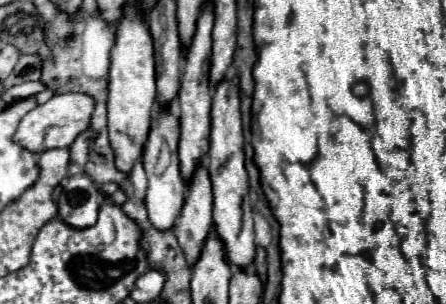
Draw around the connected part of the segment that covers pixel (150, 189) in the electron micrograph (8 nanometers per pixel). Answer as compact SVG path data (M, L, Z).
M159 110L155 118L155 126L149 132L149 140L145 146L145 156L143 156L143 166L147 172L147 196L145 196L145 206L149 212L149 220L157 230L169 230L175 224L175 218L179 216L179 210L183 208L185 202L185 180L181 178L179 172L179 156L177 156L177 144L179 144L179 120L167 112Z

